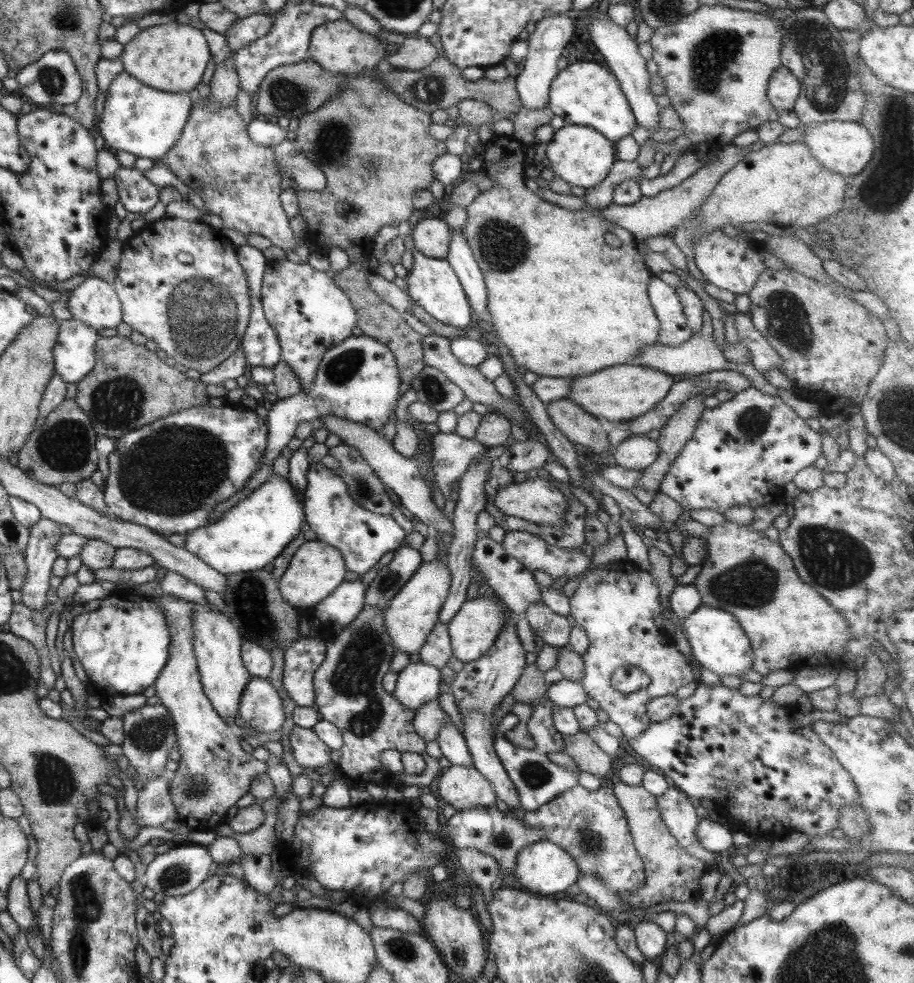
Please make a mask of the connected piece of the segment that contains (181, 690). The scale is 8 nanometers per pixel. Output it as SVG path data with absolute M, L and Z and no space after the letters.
M160 595L154 602L164 615L171 642L166 666L154 682L155 695L173 722L176 750L180 756L177 769L169 774L169 798L180 823L193 831L215 831L226 821L229 807L248 794L250 782L261 773L265 774L267 766L241 749L240 738L231 733L203 693L190 628L190 614L195 604L168 595Z

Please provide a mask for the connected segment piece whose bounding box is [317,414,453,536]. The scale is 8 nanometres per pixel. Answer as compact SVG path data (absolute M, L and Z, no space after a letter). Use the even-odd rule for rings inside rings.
M319 414L317 417L327 432L333 432L343 444L351 445L359 451L359 454L365 459L367 465L373 469L373 473L377 475L377 478L379 478L387 490L390 491L392 497L401 506L404 506L419 521L428 526L429 530L437 532L439 536L453 534L451 520L448 520L437 506L435 506L435 503L433 503L431 491L426 484L423 484L423 480L421 480L419 474L419 468L417 468L413 459L399 455L379 432L368 426L333 416L323 416L323 414Z

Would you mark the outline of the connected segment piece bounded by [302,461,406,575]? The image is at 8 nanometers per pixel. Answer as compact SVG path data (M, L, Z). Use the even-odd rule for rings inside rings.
M320 461L309 464L305 483L302 506L306 524L315 533L315 540L335 547L341 553L345 570L363 575L377 565L385 552L391 552L403 544L406 534L393 518L387 514L373 514L357 506L353 498L349 498L345 482Z

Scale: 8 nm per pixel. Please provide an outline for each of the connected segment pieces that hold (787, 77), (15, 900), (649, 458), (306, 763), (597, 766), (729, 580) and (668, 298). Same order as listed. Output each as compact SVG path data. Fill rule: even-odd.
M779 65L767 80L766 98L775 111L787 112L794 108L800 90L801 85L795 75L785 66Z
M19 875L13 877L13 880L9 882L8 908L6 911L21 931L25 933L30 930L41 932L39 921L37 918L34 919L35 914L30 909L25 884L26 881Z
M629 435L618 443L612 455L615 465L643 471L657 458L657 443L645 435Z
M294 726L288 740L291 755L304 772L325 766L330 761L330 748L317 739L310 729Z
M584 733L562 736L563 748L580 771L589 772L601 780L609 772L610 756L605 754Z
M725 521L709 527L705 551L700 572L691 586L700 593L703 606L723 610L738 621L738 626L750 642L753 672L764 677L779 670L798 671L815 665L846 667L840 657L844 646L852 638L845 620L825 598L798 578L791 558L781 549L778 541L767 539L761 531L751 531L747 525Z
M653 275L647 283L646 293L659 321L656 342L663 346L679 346L691 336L687 319L674 289Z

